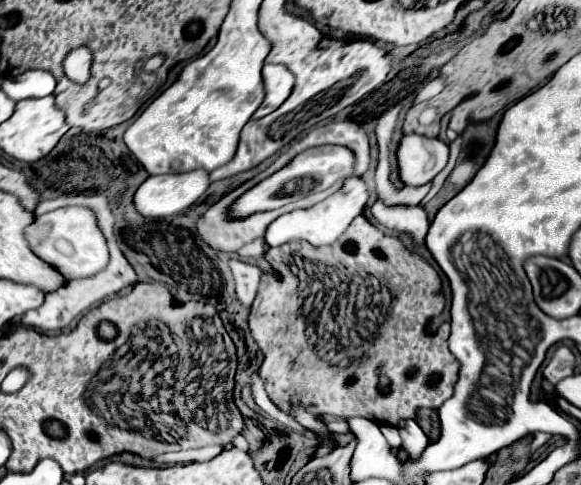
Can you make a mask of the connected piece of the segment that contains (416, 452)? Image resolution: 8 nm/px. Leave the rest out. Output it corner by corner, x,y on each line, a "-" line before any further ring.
401,421
399,431
401,431
401,439
403,439
401,449
407,453
407,457
417,459
427,447
427,435
415,421

